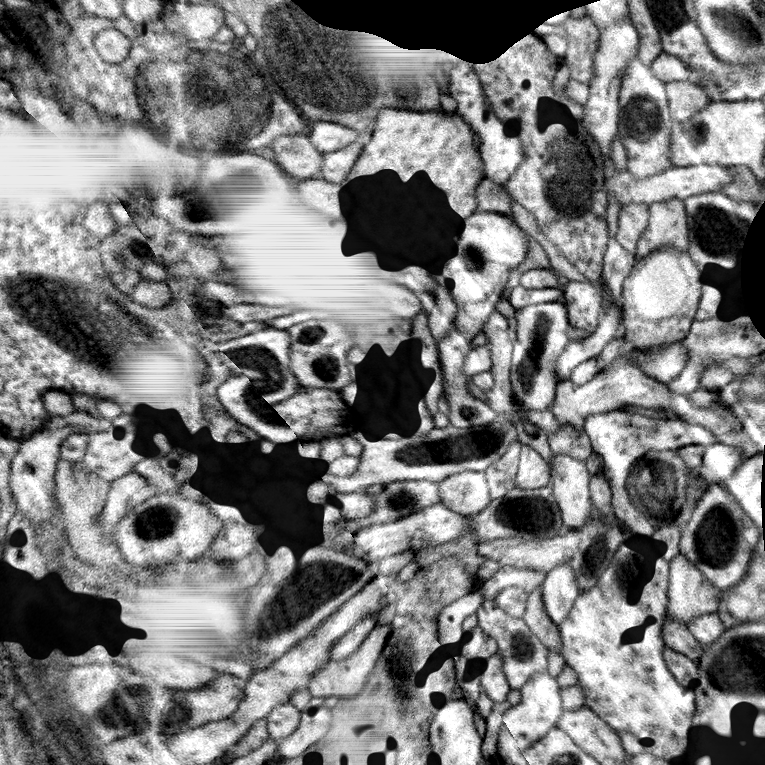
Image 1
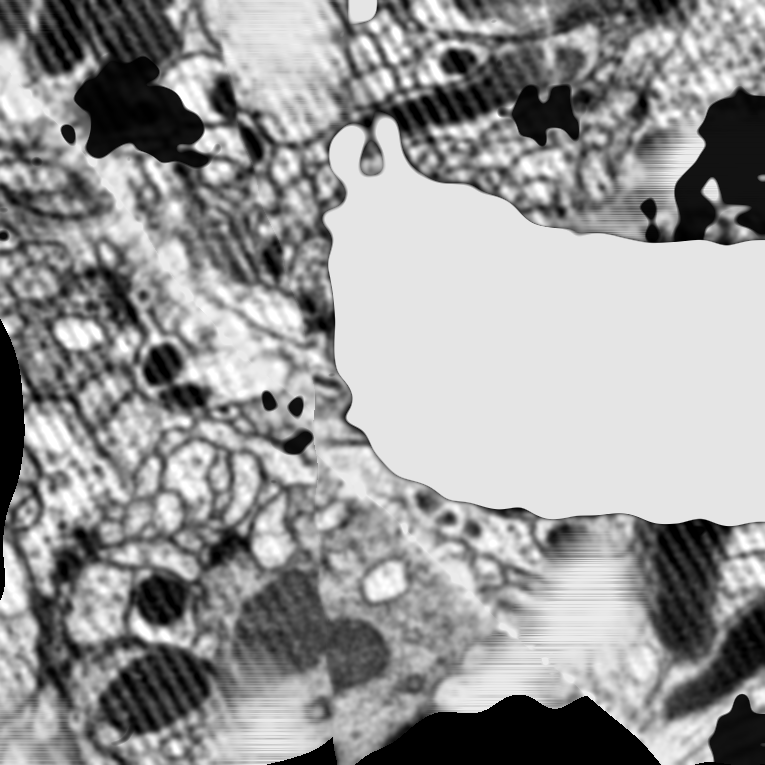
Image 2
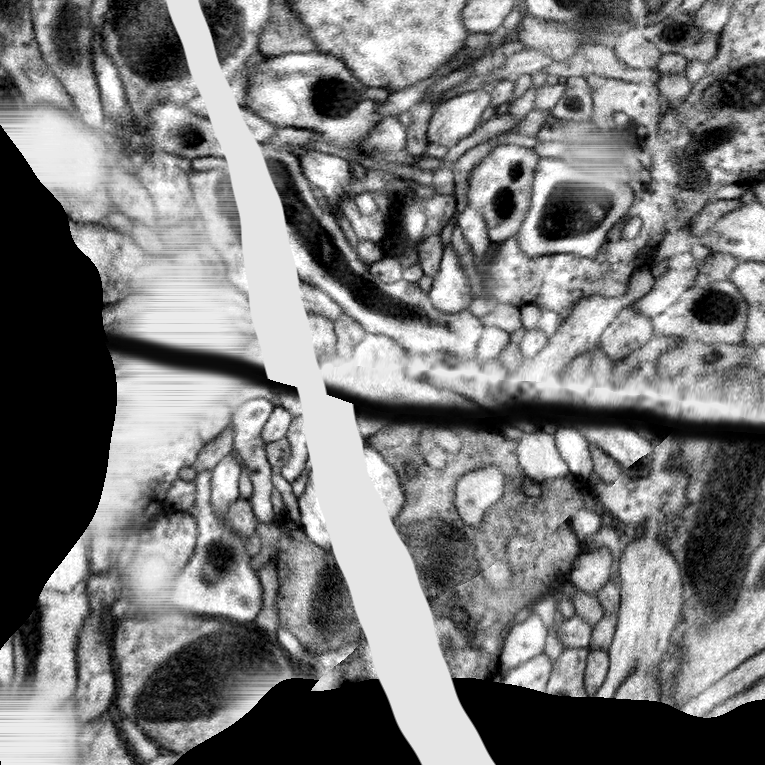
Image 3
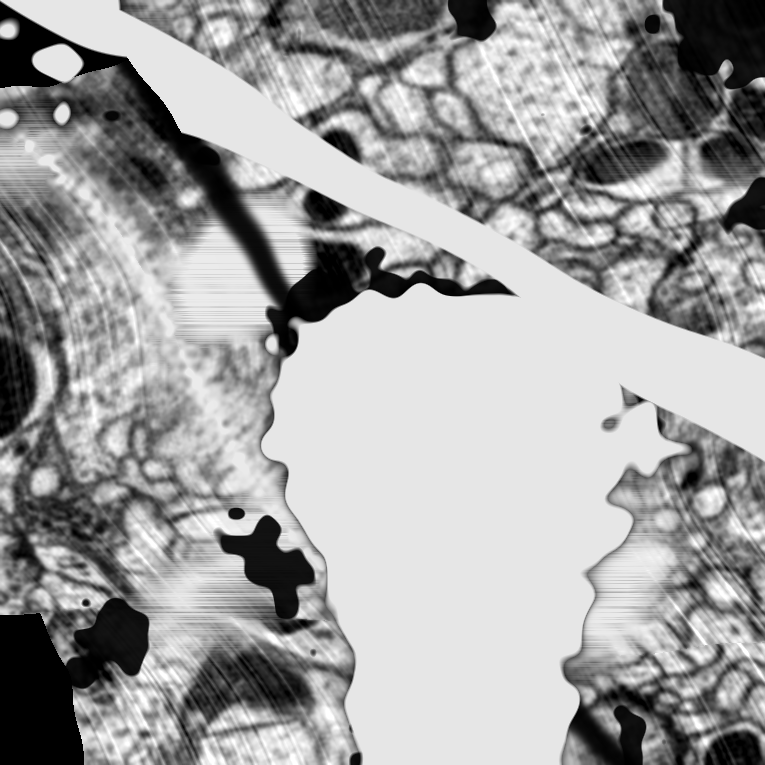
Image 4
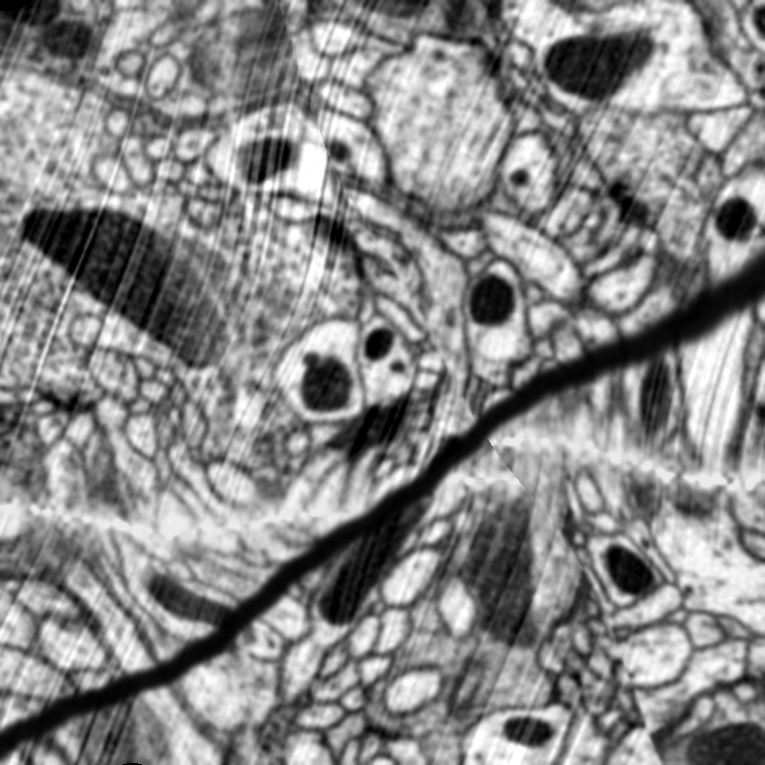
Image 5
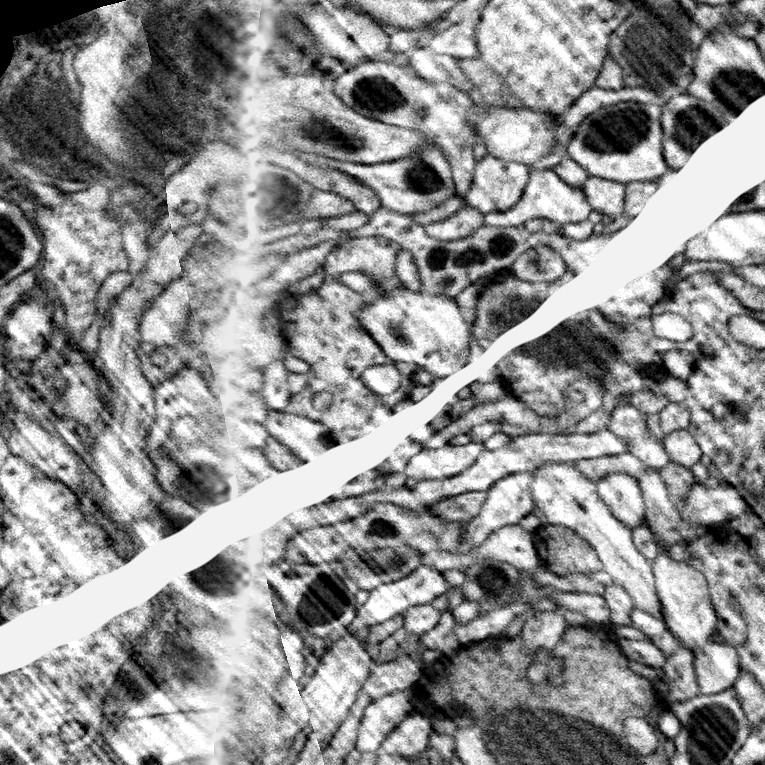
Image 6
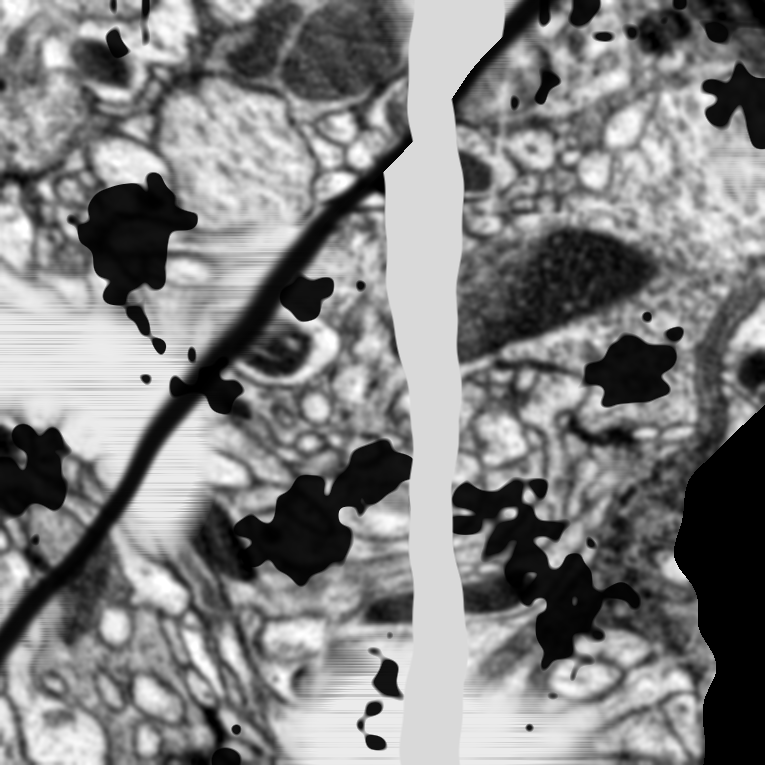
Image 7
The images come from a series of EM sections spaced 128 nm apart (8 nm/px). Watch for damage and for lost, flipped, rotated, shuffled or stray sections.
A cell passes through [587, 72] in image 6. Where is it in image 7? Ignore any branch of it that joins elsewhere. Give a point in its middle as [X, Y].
[240, 157]

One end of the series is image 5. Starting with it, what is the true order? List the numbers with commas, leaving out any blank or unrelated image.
5, 7, 1, 3, 2, 4, 6

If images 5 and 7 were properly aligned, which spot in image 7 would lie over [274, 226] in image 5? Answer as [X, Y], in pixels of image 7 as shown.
[356, 237]

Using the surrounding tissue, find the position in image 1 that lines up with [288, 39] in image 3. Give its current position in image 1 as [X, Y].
[501, 195]

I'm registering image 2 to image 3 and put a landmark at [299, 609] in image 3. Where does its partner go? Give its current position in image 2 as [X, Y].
[237, 634]

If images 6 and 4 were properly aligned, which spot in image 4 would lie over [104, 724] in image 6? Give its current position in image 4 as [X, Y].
[196, 742]

